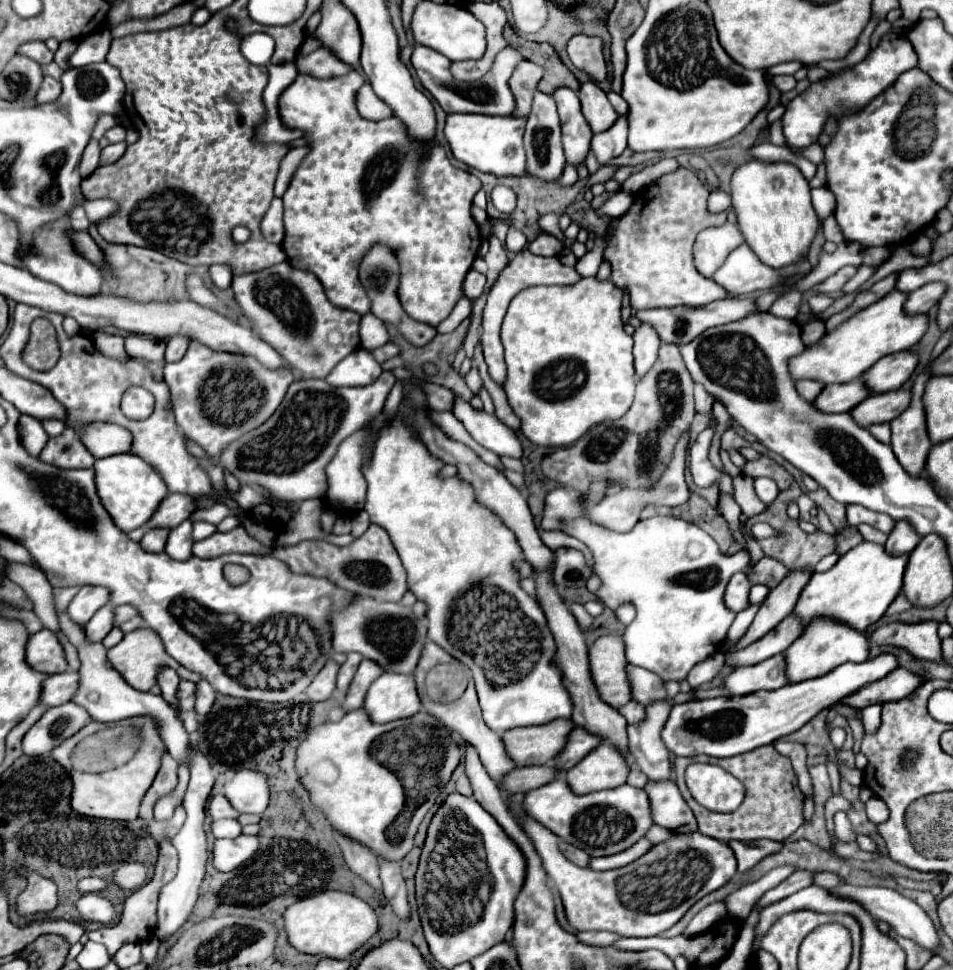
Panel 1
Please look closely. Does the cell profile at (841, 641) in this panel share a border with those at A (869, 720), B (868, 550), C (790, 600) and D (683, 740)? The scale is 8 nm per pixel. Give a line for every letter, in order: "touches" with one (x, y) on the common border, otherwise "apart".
A: apart
B: touches (837, 619)
C: apart
D: touches (829, 672)

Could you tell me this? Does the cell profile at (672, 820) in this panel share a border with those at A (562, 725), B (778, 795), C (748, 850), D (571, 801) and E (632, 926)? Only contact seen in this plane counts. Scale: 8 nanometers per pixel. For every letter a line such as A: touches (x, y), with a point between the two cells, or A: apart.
A: apart
B: touches (687, 804)
C: apart
D: touches (650, 805)
E: touches (685, 832)

